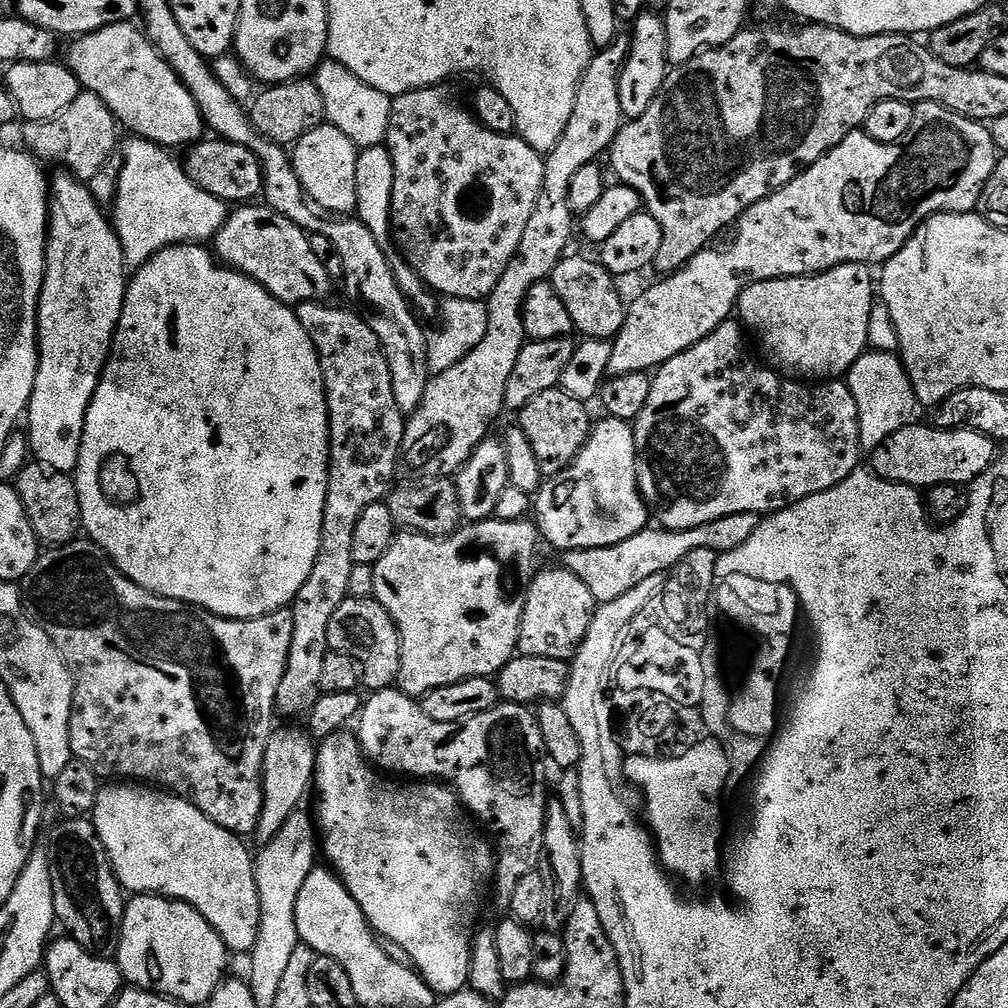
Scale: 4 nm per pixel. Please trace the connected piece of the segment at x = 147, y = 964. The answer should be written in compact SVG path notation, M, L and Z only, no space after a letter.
M136 894L124 905L124 921L120 927L120 948L115 954L120 972L129 985L143 988L146 992L155 992L157 996L166 996L169 1000L178 1000L181 1005L207 1005L218 985L226 979L224 971L228 968L230 953L222 938L202 918L194 906L184 900L169 900L166 896Z

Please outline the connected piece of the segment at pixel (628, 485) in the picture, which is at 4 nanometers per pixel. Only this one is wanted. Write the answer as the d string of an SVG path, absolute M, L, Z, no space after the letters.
M605 415L604 420L597 419L592 425L592 433L588 436L584 449L574 458L574 462L568 468L563 468L557 476L547 477L541 483L539 492L534 496L534 523L538 529L539 535L552 548L557 548L560 554L573 552L574 550L594 550L595 548L605 548L614 546L618 542L626 542L626 538L634 538L639 532L643 532L650 524L650 504L644 501L644 496L640 493L640 468L642 472L642 453L636 447L636 429L629 421L619 420L613 416Z

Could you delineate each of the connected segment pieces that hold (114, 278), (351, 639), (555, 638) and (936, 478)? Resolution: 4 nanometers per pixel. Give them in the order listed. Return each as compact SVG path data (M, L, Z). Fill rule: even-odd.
M67 171L50 180L48 197L48 235L44 245L44 281L38 309L38 347L40 365L36 389L28 404L26 435L35 463L54 466L54 470L75 473L82 446L86 410L100 385L104 364L112 351L112 339L122 314L126 291L126 265L122 242L113 221L103 216L102 207L92 196L89 185Z
M349 595L347 600L334 610L334 618L330 618L330 634L328 647L333 652L341 652L354 662L358 662L363 687L372 692L380 692L396 684L400 669L400 635L396 629L394 618L371 595Z
M557 566L545 572L537 571L524 597L524 613L520 623L519 655L538 658L558 658L571 661L590 630L598 602L586 582L568 568Z
M911 422L888 438L870 456L870 467L891 484L908 484L917 490L941 486L968 486L992 465L998 455L997 441L968 428L927 428Z

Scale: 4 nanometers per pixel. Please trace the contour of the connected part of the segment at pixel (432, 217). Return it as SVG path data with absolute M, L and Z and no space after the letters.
M447 87L423 88L408 92L404 96L393 99L392 113L388 119L388 138L386 147L392 155L396 177L394 178L394 198L392 199L392 227L394 240L400 243L404 251L403 259L417 272L433 293L441 297L462 298L463 300L483 301L498 286L498 278L510 266L518 246L522 242L522 234L526 231L526 222L530 222L530 214L534 214L540 191L544 189L545 157L538 150L534 150L519 135L495 132L481 124L471 111L468 112L447 92Z

